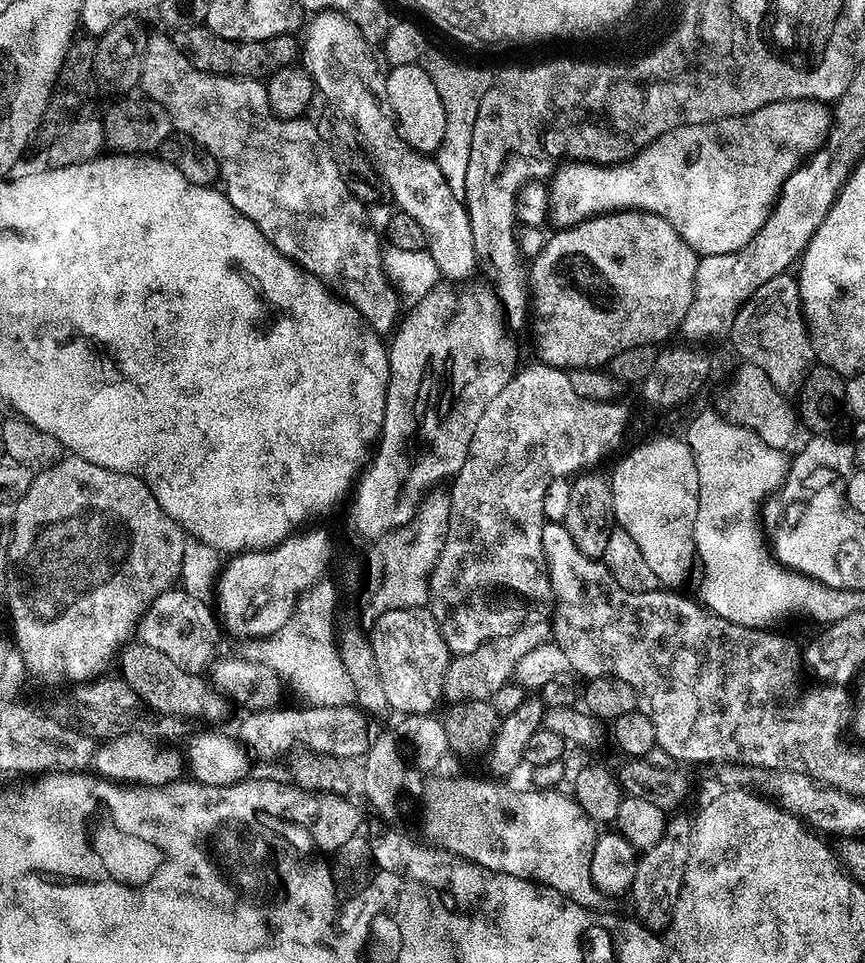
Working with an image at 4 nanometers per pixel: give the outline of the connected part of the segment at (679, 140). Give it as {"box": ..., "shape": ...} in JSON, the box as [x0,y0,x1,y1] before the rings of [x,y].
{"box":[551,100,830,257],"shape":[[[783,100],[744,116],[675,128],[649,148],[643,148],[639,156],[611,168],[587,162],[568,166],[564,176],[551,183],[556,188],[624,188],[624,196],[616,196],[617,210],[651,210],[666,218],[701,257],[730,254],[746,246],[750,238],[762,230],[773,204],[780,197],[780,187],[805,158],[812,156],[825,143],[829,123],[830,112],[823,103]]]}

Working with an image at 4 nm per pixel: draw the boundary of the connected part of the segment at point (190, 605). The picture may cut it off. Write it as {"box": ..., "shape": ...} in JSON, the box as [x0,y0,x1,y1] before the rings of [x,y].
{"box":[139,590,222,673],"shape":[[[182,590],[163,592],[140,619],[139,639],[146,646],[158,650],[158,654],[170,658],[170,662],[174,662],[174,666],[178,666],[182,671],[203,673],[203,668],[207,669],[213,663],[217,655],[216,639],[220,634],[222,636],[217,617],[213,609],[210,610],[208,607],[205,601],[190,598],[190,594]]]}

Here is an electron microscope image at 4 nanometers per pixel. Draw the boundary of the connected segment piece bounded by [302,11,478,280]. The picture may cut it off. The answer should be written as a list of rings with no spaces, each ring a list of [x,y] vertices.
[[[319,11],[313,15],[312,21],[307,21],[308,37],[302,40],[302,61],[303,67],[312,75],[312,79],[318,89],[319,95],[325,96],[330,103],[336,107],[335,111],[352,121],[360,131],[361,139],[370,149],[381,173],[390,196],[400,203],[399,211],[403,215],[414,218],[418,226],[426,230],[430,243],[430,251],[440,276],[448,280],[468,280],[476,272],[478,257],[474,246],[474,230],[470,230],[470,218],[468,209],[464,202],[454,198],[450,186],[442,178],[442,170],[439,165],[423,155],[417,154],[413,149],[401,140],[396,127],[395,117],[392,115],[392,107],[388,104],[386,94],[385,65],[378,55],[377,49],[362,38],[362,34],[355,25],[343,18],[341,15],[327,11]]]

